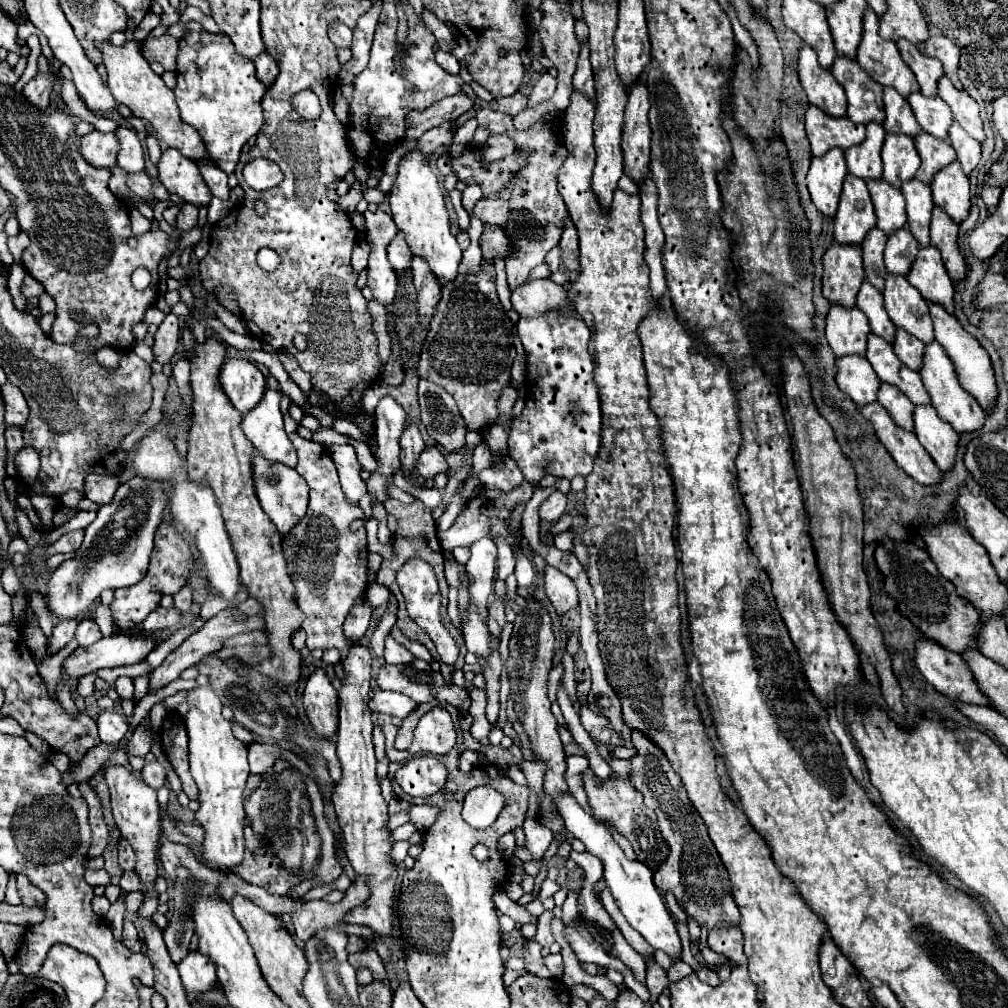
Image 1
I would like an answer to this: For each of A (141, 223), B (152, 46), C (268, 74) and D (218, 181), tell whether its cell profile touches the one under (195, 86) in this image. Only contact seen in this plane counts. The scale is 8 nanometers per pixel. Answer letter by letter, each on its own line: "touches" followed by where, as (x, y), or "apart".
A: apart
B: touches (177, 55)
C: touches (257, 77)
D: touches (217, 166)

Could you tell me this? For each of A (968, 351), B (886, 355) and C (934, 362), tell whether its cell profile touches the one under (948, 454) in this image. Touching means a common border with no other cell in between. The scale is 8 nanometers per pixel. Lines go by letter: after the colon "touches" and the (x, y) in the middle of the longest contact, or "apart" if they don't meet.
A: apart
B: touches (922, 403)
C: touches (943, 418)

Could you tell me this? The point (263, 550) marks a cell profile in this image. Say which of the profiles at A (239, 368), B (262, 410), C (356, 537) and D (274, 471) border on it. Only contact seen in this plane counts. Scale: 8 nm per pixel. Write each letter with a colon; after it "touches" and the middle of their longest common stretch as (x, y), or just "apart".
A: touches (223, 390)
B: touches (245, 433)
C: touches (291, 582)
D: touches (257, 497)

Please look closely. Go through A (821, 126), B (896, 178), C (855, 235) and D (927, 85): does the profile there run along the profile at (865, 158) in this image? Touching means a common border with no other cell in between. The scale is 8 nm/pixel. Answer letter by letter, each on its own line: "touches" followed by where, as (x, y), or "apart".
A: touches (860, 142)
B: touches (880, 155)
C: touches (857, 176)
D: apart

